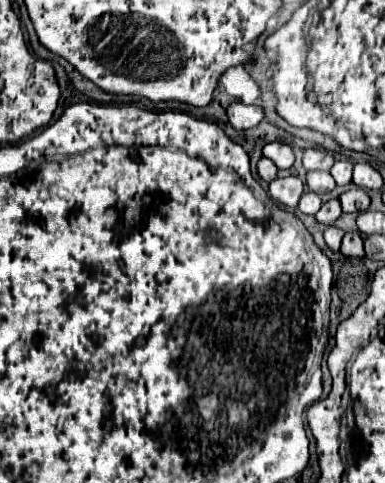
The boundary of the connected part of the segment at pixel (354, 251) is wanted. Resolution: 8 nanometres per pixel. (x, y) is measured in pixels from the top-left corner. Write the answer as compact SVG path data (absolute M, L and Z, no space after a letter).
M346 232L346 236L342 238L342 248L340 252L344 256L364 256L364 238L358 232Z

